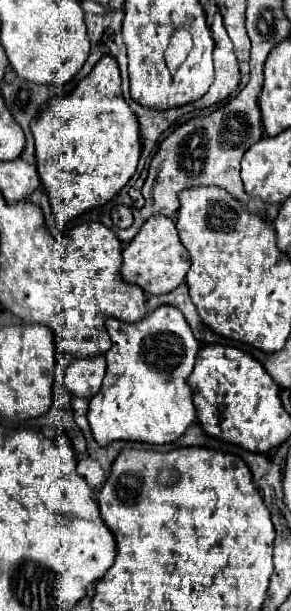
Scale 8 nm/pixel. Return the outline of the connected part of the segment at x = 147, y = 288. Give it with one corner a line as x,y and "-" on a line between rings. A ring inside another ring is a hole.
154,214
142,224
140,232
124,248
122,256
124,256
124,264
122,264
122,272
120,272
122,280
128,284
140,286
148,294
172,292
174,288
178,288
184,282
186,272
190,268
190,254
178,238
174,220
168,216
162,216
162,214

